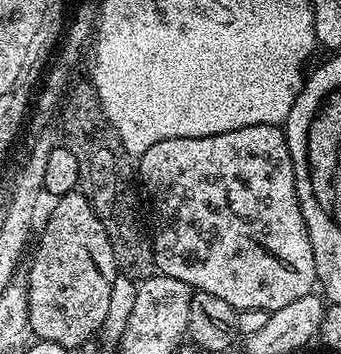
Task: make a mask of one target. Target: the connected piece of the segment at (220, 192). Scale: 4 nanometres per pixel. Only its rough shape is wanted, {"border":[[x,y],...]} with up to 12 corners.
{"border":[[286,132],[153,143],[156,270],[236,311],[316,288]]}

